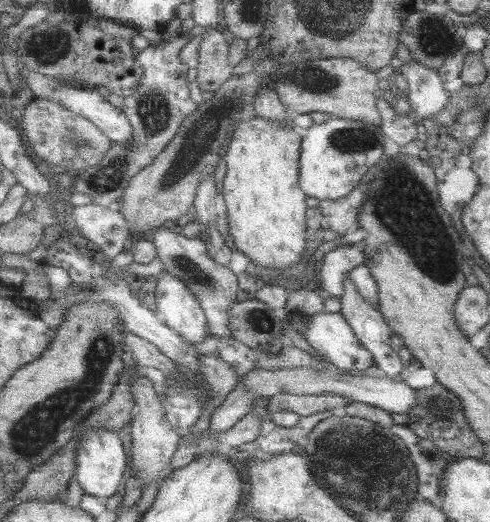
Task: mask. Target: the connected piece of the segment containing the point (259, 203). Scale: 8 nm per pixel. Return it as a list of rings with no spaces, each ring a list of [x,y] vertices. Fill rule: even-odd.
[[[255,113],[251,121],[239,121],[237,129],[227,147],[227,179],[225,179],[225,205],[229,227],[237,245],[237,251],[247,255],[259,267],[275,267],[289,269],[301,261],[305,249],[309,247],[307,231],[309,231],[309,195],[301,187],[301,155],[303,155],[303,139],[297,135],[293,127],[271,123]]]

